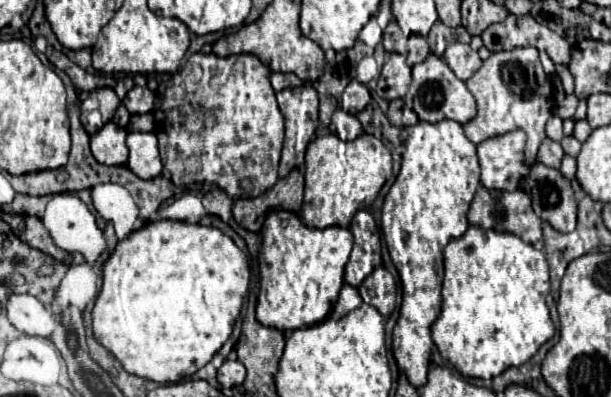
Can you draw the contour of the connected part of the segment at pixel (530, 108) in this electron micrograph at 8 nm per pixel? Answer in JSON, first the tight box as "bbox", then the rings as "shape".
{"bbox":[463,46,553,166],"shape":[[[533,46],[493,52],[483,66],[467,80],[467,88],[477,100],[477,116],[463,124],[465,136],[479,144],[491,136],[507,134],[511,130],[523,130],[529,140],[529,166],[535,162],[539,144],[545,136],[545,122],[553,112],[553,84],[543,72],[539,52]]]}

